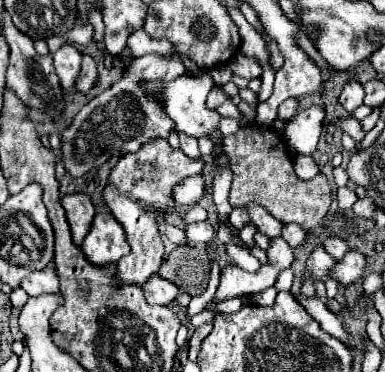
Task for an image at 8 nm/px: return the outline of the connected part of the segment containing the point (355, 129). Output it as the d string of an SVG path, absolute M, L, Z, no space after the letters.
M355 118L341 120L341 130L347 132L355 140L355 144L359 144L363 140L363 128L361 128L361 124Z

